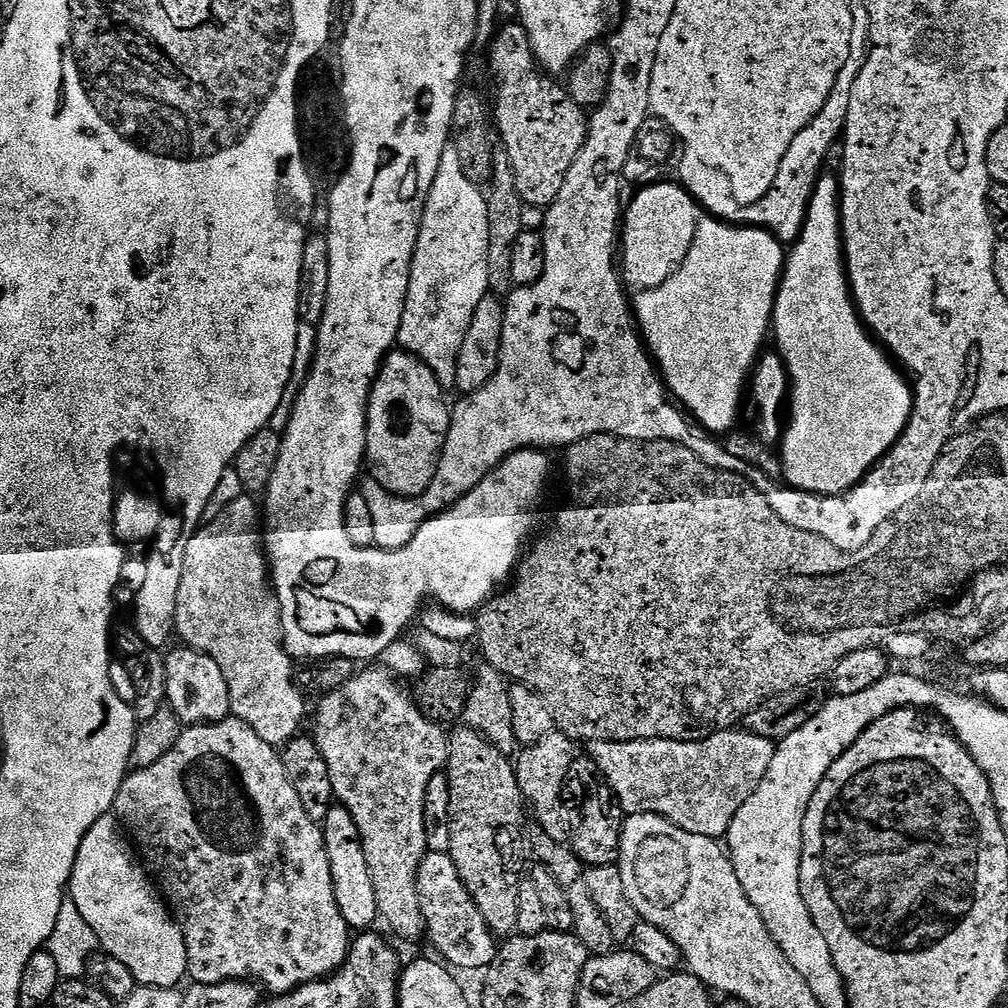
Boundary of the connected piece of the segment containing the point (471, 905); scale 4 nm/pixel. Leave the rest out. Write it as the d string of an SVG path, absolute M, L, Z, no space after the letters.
M429 850L426 853L417 871L417 894L420 896L421 914L427 931L432 931L432 944L445 956L443 959L453 969L484 970L495 962L498 949L497 937L490 931L447 851Z

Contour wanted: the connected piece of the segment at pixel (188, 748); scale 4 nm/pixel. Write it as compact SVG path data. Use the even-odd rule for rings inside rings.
M227 718L216 723L193 724L185 727L177 738L176 745L164 757L159 758L158 762L146 766L145 769L129 771L116 795L114 812L126 829L127 835L134 841L155 883L162 889L163 899L178 917L180 929L184 931L184 941L188 951L188 976L191 981L197 984L218 984L227 980L251 981L264 988L268 987L269 993L283 994L293 992L295 988L301 988L306 983L323 980L335 974L343 966L348 956L350 929L336 905L325 833L321 825L312 820L310 814L303 808L298 790L292 785L292 780L284 768L281 753L271 744L264 742L246 721ZM234 786L237 786L242 802L248 804L246 807L234 808ZM255 808L256 822L260 826L260 840L256 841L254 841Z

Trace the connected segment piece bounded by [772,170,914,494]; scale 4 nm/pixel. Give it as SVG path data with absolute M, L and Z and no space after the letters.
M824 170L816 177L816 188L808 200L800 236L797 237L787 253L784 271L780 277L780 287L776 289L776 309L772 312L772 328L774 329L774 340L776 336L776 344L780 347L776 348L784 361L784 367L787 368L790 381L790 408L792 404L792 417L788 420L788 429L785 430L784 436L782 432L785 476L783 479L793 489L799 490L801 493L844 494L852 488L852 480L856 480L856 476L860 476L860 472L864 472L864 464L868 464L868 460L872 460L872 456L876 456L876 452L888 452L892 445L900 439L908 425L908 420L912 417L914 392L910 384L908 388L903 374L891 364L889 353L870 335L857 311L856 301L853 299L851 288L849 288L848 273L845 271L844 242L840 226L840 177L835 171Z

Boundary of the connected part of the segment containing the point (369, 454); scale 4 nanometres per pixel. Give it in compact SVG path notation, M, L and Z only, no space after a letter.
M393 350L384 357L368 399L368 441L364 455L367 471L386 491L396 496L419 497L430 486L447 438L450 404L444 401L444 396L446 392L438 378L418 357L403 350Z

